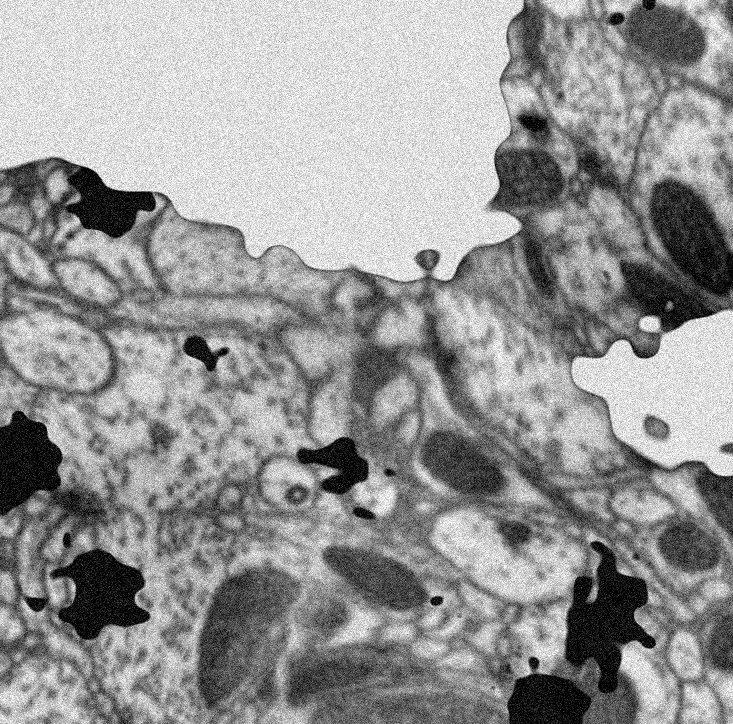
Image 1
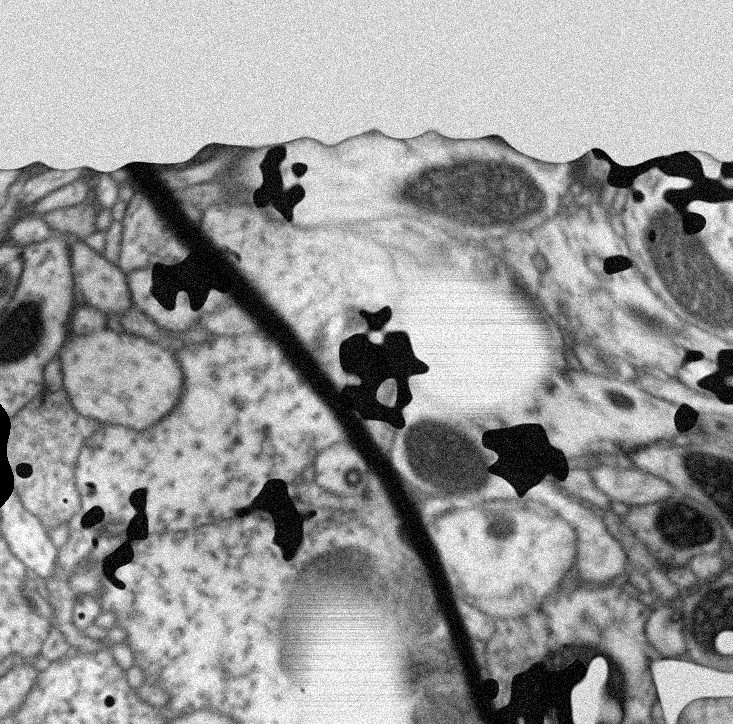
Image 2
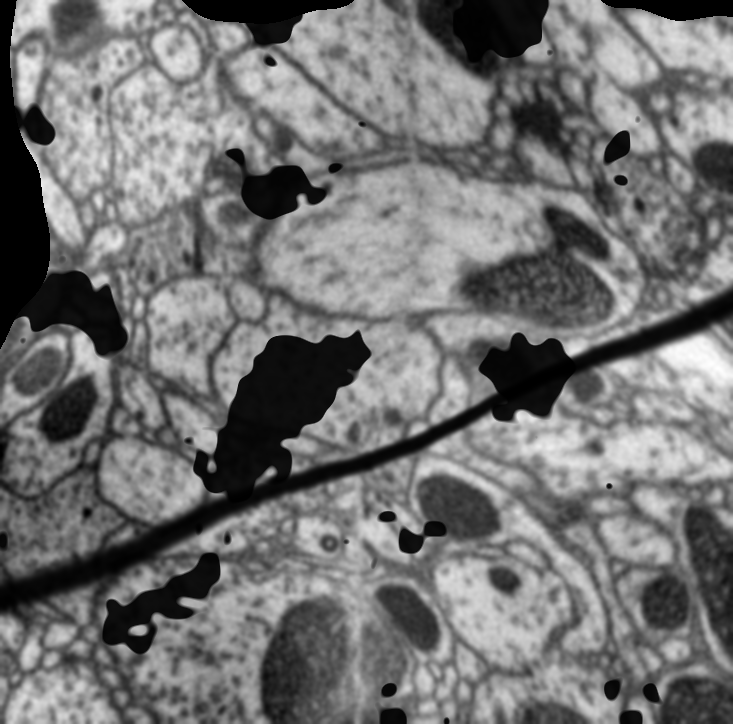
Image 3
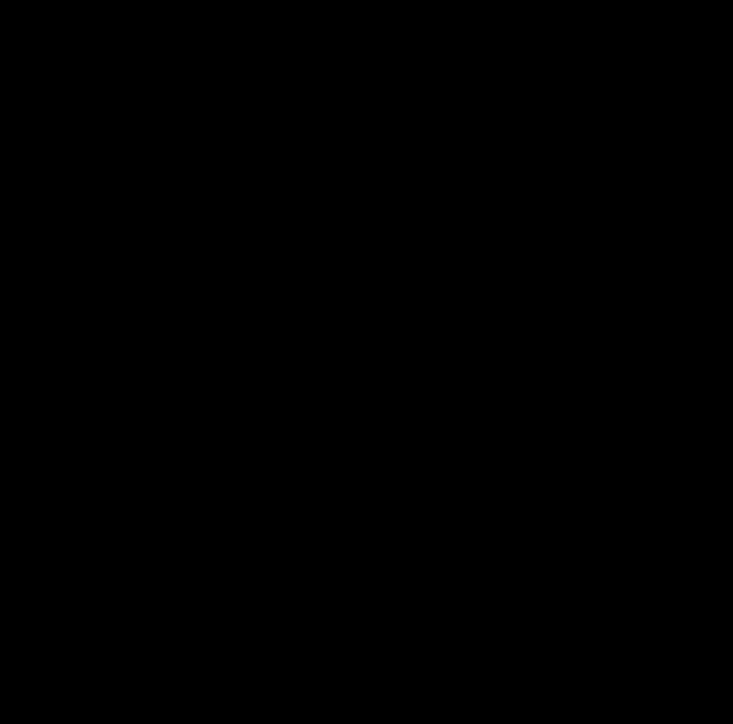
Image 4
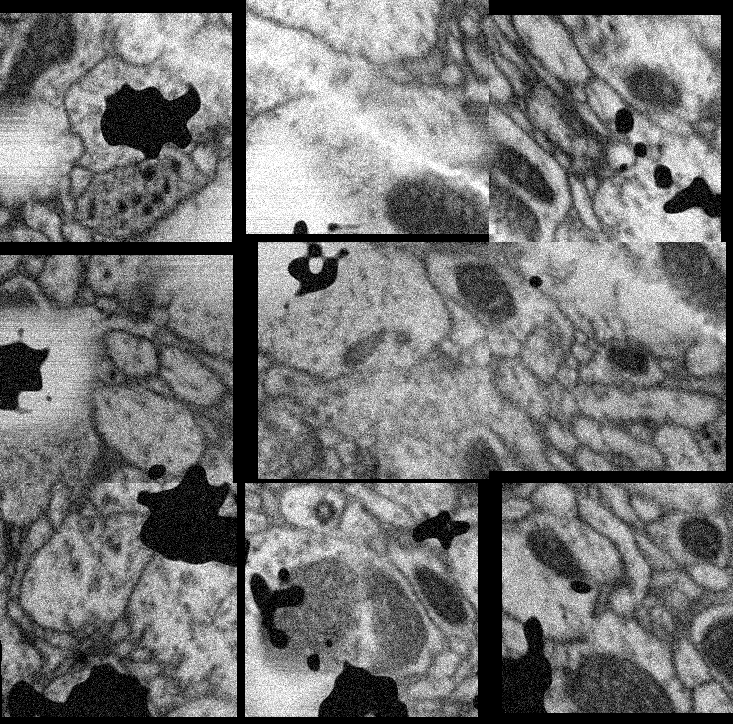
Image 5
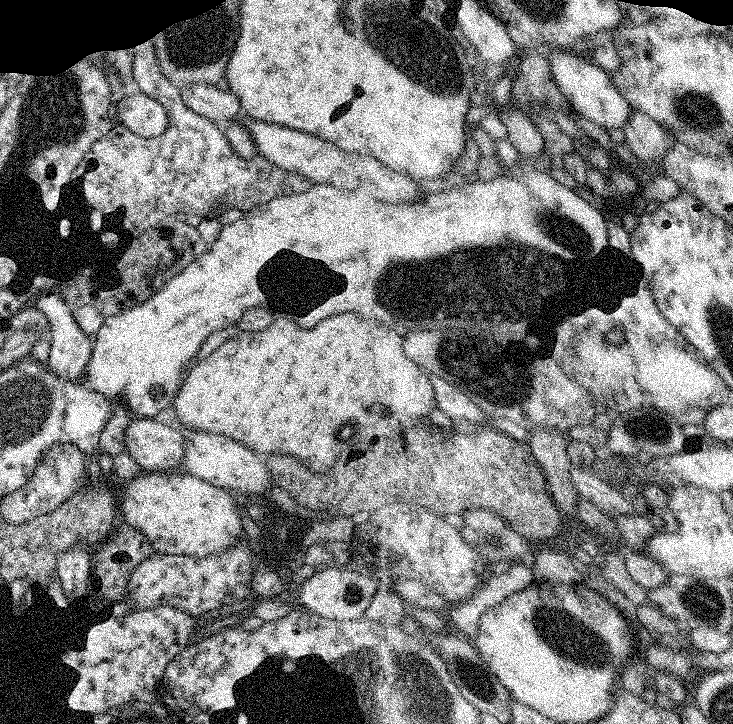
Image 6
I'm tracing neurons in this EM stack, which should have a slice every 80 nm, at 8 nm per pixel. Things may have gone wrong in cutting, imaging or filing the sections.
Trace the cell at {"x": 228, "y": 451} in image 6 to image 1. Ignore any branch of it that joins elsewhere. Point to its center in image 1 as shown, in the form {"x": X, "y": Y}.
{"x": 81, "y": 281}

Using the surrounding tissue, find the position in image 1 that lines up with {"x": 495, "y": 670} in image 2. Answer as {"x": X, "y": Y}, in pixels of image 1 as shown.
{"x": 506, "y": 657}

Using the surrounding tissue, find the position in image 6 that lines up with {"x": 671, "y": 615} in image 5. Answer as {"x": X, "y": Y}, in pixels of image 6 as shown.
{"x": 678, "y": 681}

